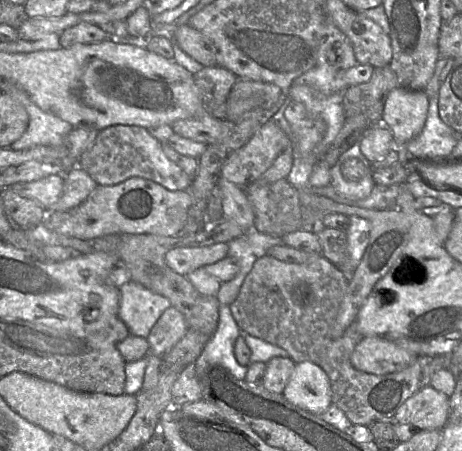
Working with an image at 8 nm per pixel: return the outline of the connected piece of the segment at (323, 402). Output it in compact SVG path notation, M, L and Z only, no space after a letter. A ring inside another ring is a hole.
M309 361L295 363L282 395L291 404L319 416L332 404L328 375Z

